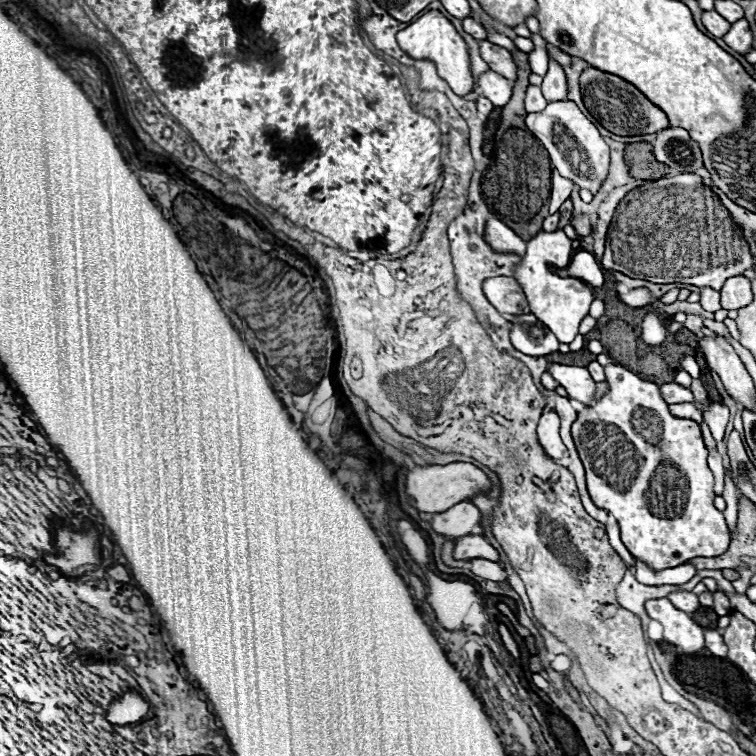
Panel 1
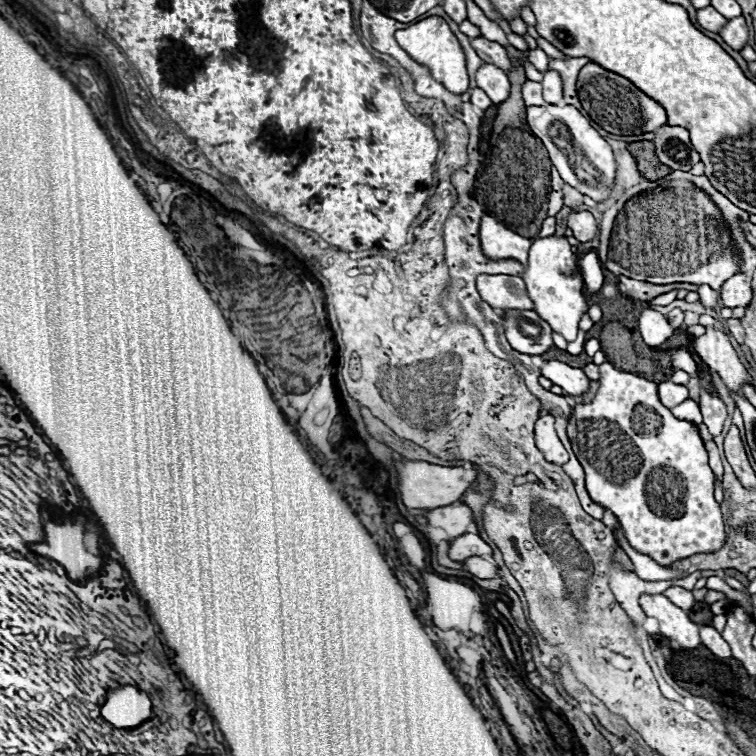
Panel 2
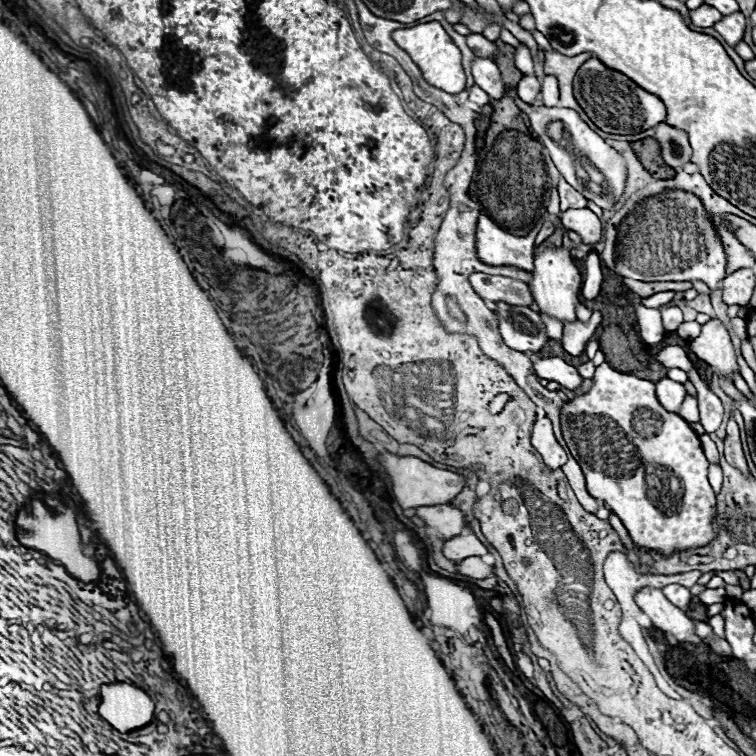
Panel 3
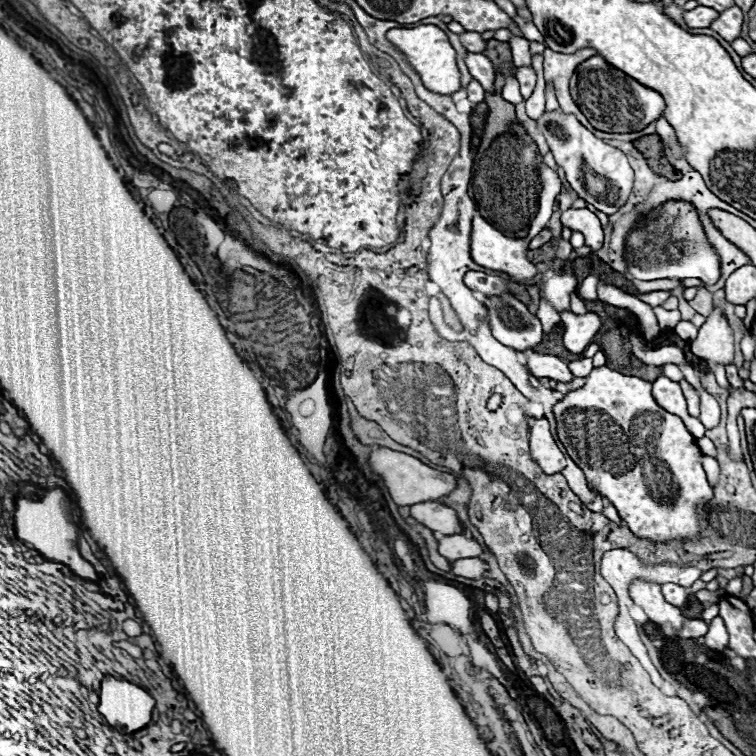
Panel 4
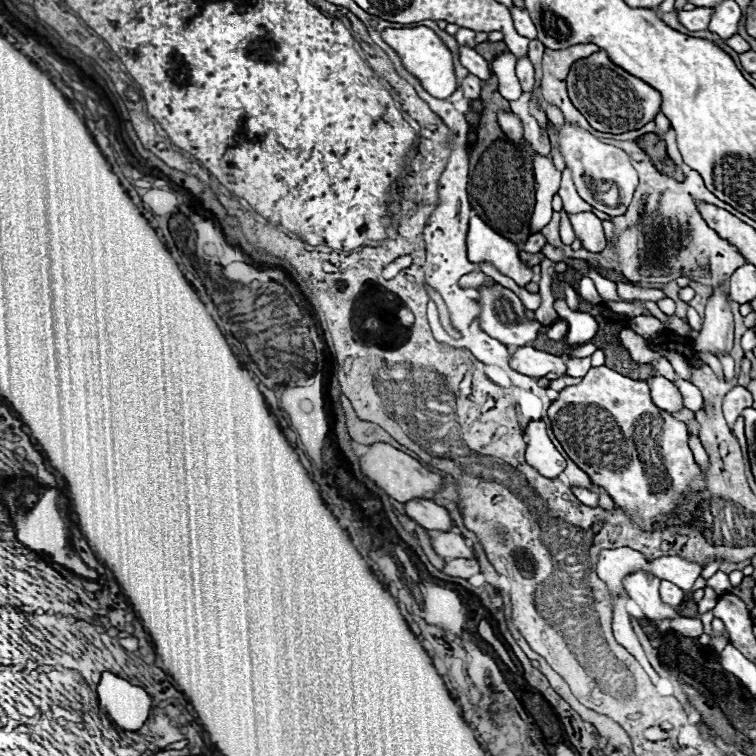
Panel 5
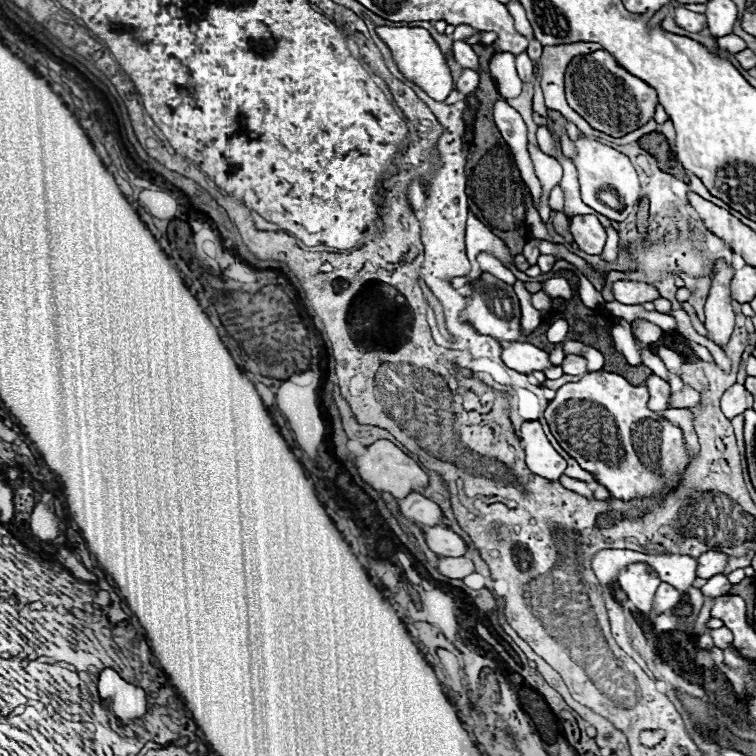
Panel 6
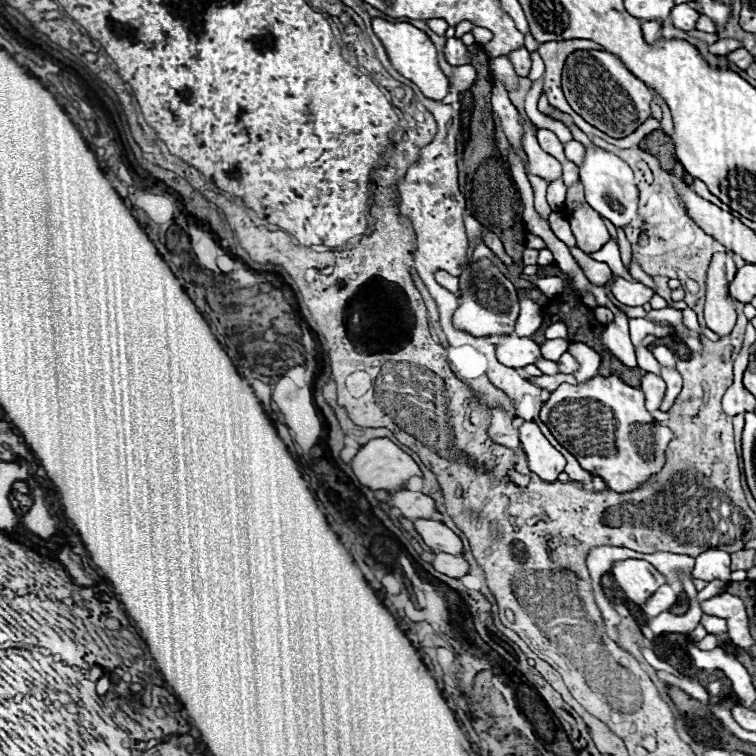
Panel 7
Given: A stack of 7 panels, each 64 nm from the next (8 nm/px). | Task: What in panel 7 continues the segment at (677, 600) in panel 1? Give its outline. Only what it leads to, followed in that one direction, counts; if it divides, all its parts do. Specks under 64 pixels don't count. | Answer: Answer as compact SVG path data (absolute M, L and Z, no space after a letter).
M660 586L660 588L646 600L646 604L642 606L642 610L644 610L644 614L646 614L648 618L658 616L658 614L670 610L670 608L676 604L676 596L678 596L678 594L676 594L676 590L674 590L672 586Z

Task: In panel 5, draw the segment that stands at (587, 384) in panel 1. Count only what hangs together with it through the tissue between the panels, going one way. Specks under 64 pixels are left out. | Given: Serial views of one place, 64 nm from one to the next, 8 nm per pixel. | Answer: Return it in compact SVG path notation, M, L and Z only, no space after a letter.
M532 346L512 348L510 366L514 370L526 374L526 376L532 376L532 378L540 378L540 376L546 376L550 372L554 372L558 376L566 376L564 358L552 356L552 354L542 352L542 350L536 350Z

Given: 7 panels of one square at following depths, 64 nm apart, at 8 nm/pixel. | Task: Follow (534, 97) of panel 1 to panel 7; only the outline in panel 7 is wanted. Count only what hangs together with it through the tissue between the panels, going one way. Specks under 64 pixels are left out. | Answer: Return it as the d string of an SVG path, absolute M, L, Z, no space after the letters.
M524 46L518 48L518 50L512 50L512 52L508 54L508 60L512 62L514 72L516 72L518 76L528 76L528 72L530 72L530 52L528 52Z

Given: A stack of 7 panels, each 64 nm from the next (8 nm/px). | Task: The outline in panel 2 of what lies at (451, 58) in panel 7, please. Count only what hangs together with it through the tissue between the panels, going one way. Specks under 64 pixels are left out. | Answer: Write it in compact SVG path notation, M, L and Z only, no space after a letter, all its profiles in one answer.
M484 62L478 70L476 70L476 84L478 88L482 88L490 100L494 104L500 104L508 98L508 92L510 92L510 84L508 84L508 78L506 74L496 68L494 64L488 64Z

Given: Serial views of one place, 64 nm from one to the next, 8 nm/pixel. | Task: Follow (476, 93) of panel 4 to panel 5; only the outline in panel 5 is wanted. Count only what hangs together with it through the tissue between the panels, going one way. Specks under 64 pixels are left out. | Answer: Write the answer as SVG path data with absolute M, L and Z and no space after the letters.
M468 74L468 76L462 80L460 88L462 88L462 92L464 92L464 98L468 98L468 100L480 98L480 78L478 78L478 76Z

